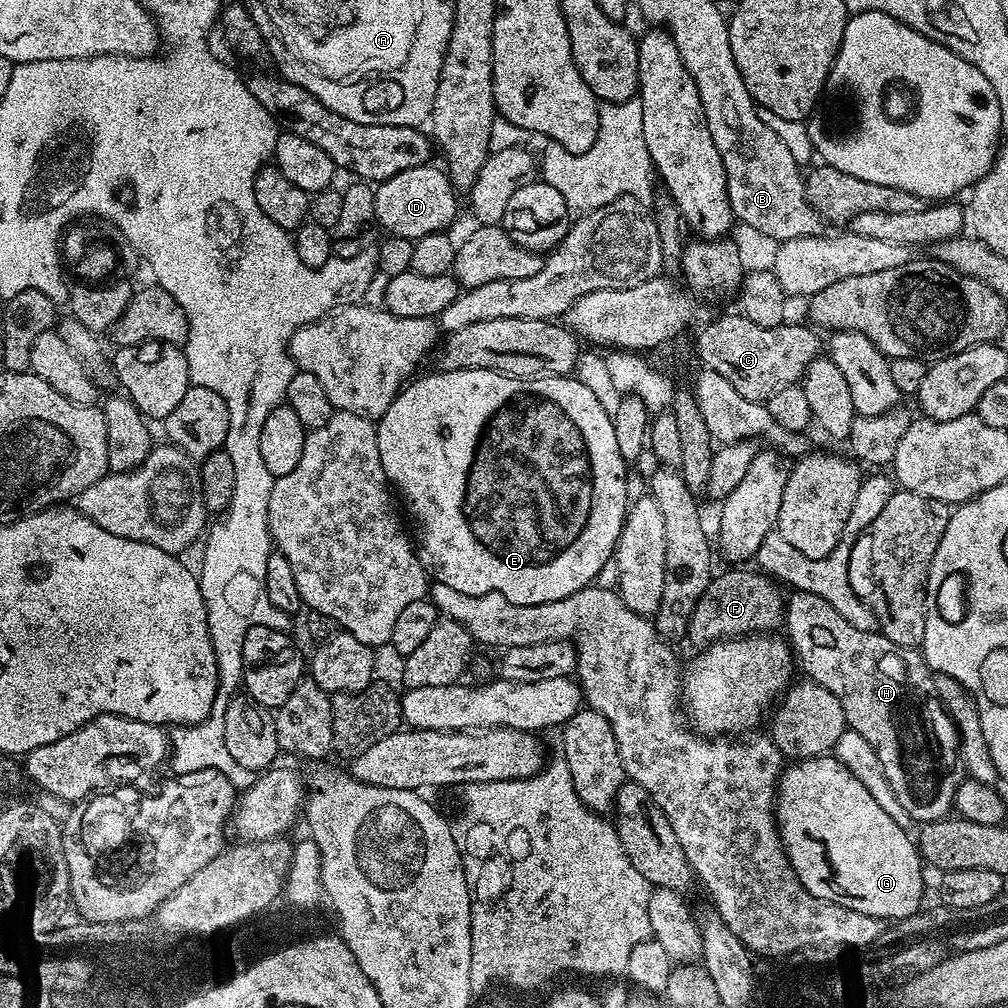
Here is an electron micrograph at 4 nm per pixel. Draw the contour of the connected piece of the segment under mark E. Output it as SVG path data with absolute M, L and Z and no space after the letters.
M436 370L433 373L433 376L426 376L422 380L413 379L401 388L386 414L382 414L376 424L382 470L388 476L389 485L408 499L420 523L418 555L424 571L435 583L462 590L462 594L477 596L497 592L515 604L554 602L589 587L599 574L600 565L614 556L630 505L626 496L626 462L622 454L618 454L611 415L603 412L602 404L595 398L593 391L572 376L518 380L486 370Z

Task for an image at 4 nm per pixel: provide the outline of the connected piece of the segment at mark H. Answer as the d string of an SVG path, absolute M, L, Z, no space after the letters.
M793 591L791 595L786 600L783 627L786 631L788 630L786 639L799 667L801 664L808 671L805 673L815 684L826 686L826 690L830 690L834 694L834 698L838 698L838 702L842 702L842 710L846 714L849 729L862 734L862 738L866 738L866 742L870 742L870 746L874 746L874 754L878 754L878 762L882 762L882 774L886 774L886 782L890 782L890 790L894 790L894 798L898 798L898 802L902 802L906 814L910 814L913 822L945 819L953 811L956 803L956 791L960 783L966 778L966 773L960 762L960 739L956 733L954 722L948 717L948 710L945 708L943 700L940 699L937 681L935 679L932 681L934 672L929 661L925 657L923 660L917 649L898 646L894 642L890 642L890 638L881 636L879 631L867 632L850 626L850 622L846 622L846 618L842 618L842 614L838 614L838 610L834 610L834 606L830 606L830 602L826 602L826 598L818 598L818 594Z

